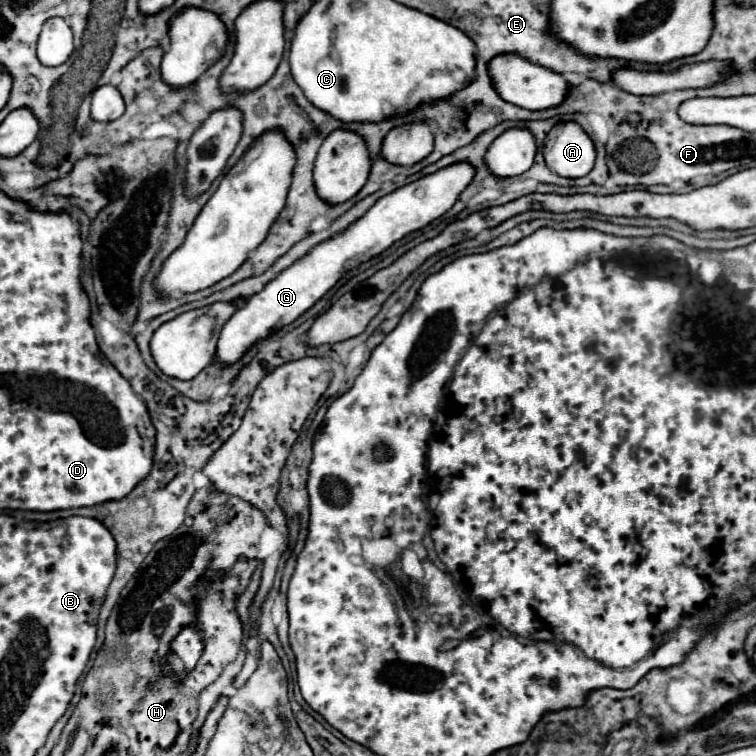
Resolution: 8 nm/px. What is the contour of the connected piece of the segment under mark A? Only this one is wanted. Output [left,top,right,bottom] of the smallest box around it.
[544,122,596,178]

